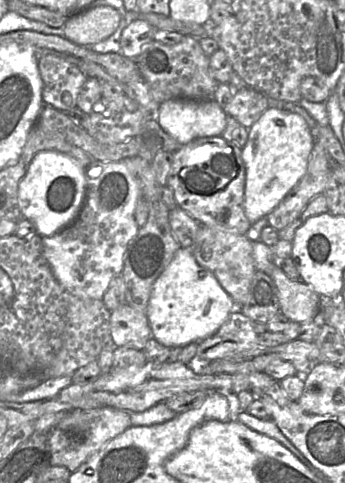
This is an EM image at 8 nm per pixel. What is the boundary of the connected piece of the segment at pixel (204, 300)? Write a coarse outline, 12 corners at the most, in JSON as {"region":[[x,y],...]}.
{"region":[[180,248],[146,317],[169,348],[213,335],[234,302]]}

